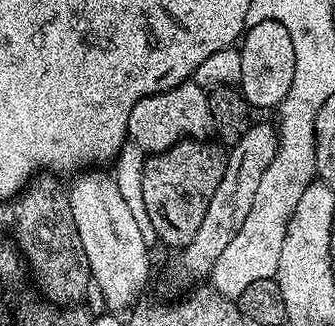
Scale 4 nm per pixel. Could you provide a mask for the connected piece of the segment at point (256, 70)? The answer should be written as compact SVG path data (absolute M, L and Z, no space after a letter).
M262 22L246 29L239 42L241 52L241 81L239 89L243 97L249 101L250 107L269 110L280 107L282 100L291 92L291 80L295 80L295 43L291 41L291 32L283 28L281 22Z

